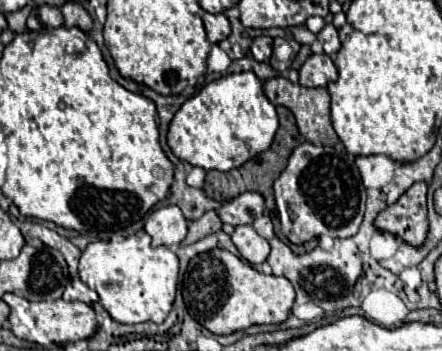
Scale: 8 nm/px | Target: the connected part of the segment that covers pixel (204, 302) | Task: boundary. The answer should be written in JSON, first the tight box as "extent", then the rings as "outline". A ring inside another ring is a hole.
{"extent":[183,250,295,334],"outline":[[[209,250],[191,258],[183,276],[183,300],[189,314],[213,334],[233,334],[253,324],[281,324],[289,318],[295,300],[293,284],[281,276],[267,276],[257,272],[245,260],[229,250]],[[213,312],[227,312],[227,316],[213,316]]]}

